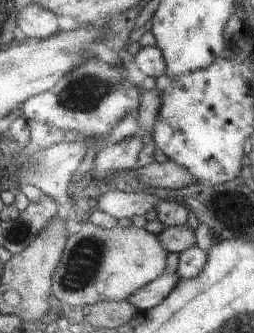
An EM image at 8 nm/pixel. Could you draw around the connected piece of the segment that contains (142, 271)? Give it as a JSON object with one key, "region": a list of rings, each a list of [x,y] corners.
{"region":[[[85,222],[82,230],[70,236],[66,254],[55,278],[58,301],[73,306],[91,306],[103,301],[122,302],[163,277],[170,251],[161,236],[145,228],[117,226],[102,228]]]}

